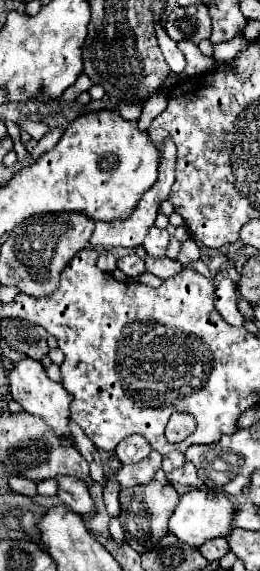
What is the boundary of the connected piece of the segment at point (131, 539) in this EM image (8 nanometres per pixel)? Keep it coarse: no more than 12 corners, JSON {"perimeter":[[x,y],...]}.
{"perimeter":[[165,480],[123,488],[121,526],[143,554],[169,534],[177,490]]}

